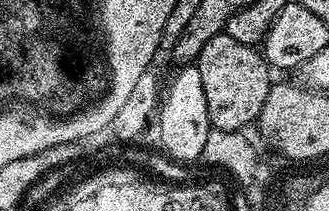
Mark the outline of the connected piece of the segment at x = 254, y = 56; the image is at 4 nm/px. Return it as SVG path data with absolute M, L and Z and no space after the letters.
M220 33L205 41L197 66L212 128L242 132L250 119L252 122L258 118L273 82L273 71L256 48L241 45L241 41L233 41L233 37Z

